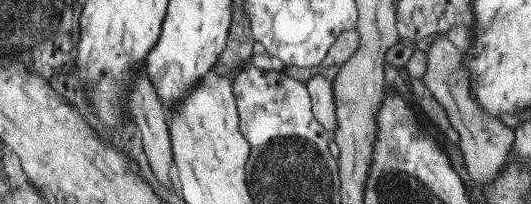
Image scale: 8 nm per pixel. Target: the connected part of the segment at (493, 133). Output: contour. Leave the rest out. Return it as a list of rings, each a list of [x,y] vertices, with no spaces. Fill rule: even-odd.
[[[437,37],[430,45],[427,51],[428,63],[426,63],[426,71],[422,73],[421,79],[426,87],[431,91],[432,95],[437,99],[440,105],[443,105],[452,127],[458,131],[460,135],[459,148],[464,155],[466,169],[472,176],[477,187],[488,186],[490,182],[494,182],[494,178],[498,176],[498,172],[506,166],[508,159],[511,157],[511,145],[515,138],[515,130],[506,126],[500,119],[486,114],[482,110],[482,106],[478,104],[478,100],[472,96],[472,92],[468,87],[468,73],[464,73],[462,64],[463,52],[458,50],[452,41],[448,38]]]

